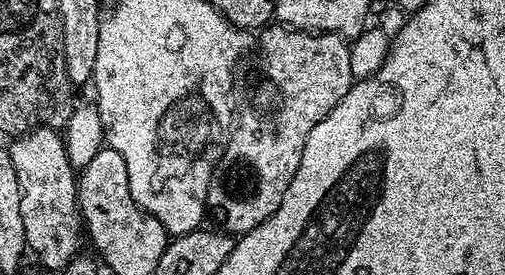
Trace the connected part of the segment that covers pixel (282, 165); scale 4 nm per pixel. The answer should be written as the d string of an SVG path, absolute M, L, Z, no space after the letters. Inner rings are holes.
M270 24L258 36L256 50L258 46L263 78L259 80L250 103L243 108L242 115L239 118L237 115L224 147L220 174L230 179L211 185L208 199L209 217L214 217L219 222L215 223L231 236L247 234L280 208L280 200L284 200L284 192L288 192L288 184L292 184L292 176L296 176L296 168L300 168L300 156L304 152L308 132L312 132L312 128L316 128L316 124L320 124L320 120L324 120L324 116L328 116L328 112L332 112L332 108L344 100L356 81L349 59L350 42L341 34L307 32Z

